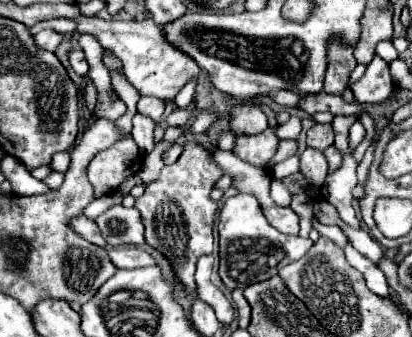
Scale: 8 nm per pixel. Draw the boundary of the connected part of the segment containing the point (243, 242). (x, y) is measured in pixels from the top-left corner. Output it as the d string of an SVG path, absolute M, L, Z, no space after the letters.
M250 194L230 196L222 208L218 218L218 234L220 234L220 278L222 282L234 288L246 288L254 282L268 280L280 272L286 264L302 258L312 247L310 238L282 234L262 214L258 200Z

